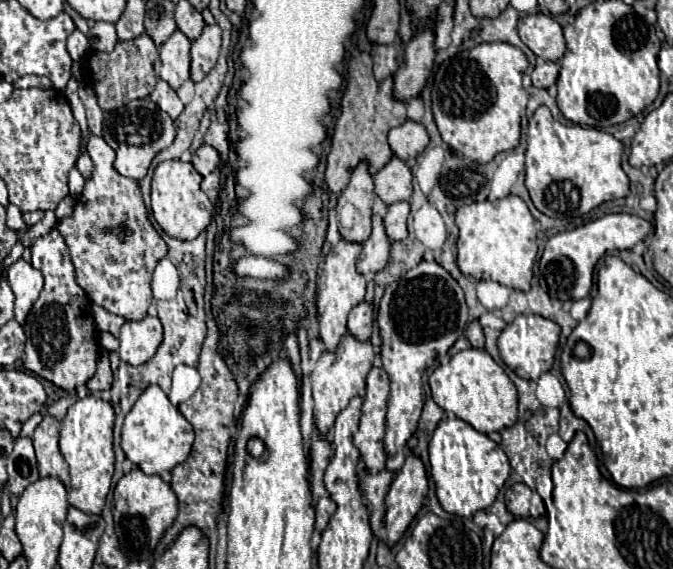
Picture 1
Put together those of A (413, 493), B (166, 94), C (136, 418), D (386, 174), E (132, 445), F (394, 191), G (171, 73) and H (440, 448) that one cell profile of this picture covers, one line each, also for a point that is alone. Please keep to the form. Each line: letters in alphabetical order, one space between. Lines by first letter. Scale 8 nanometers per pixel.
A
B
C E
D F
G
H

